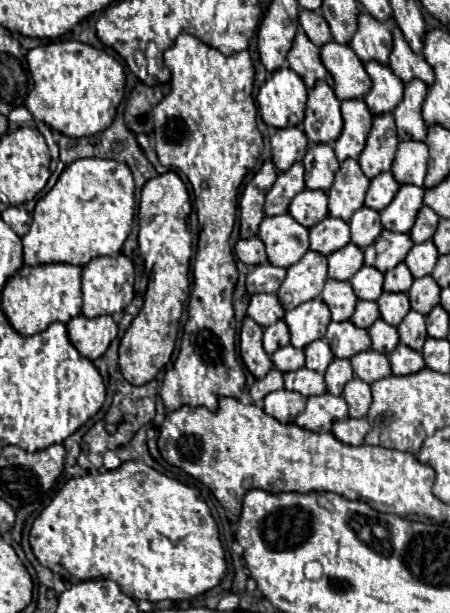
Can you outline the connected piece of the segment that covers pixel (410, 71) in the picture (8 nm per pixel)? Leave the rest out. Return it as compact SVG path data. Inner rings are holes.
M398 28L394 30L394 48L390 54L390 68L404 84L414 78L426 82L428 86L434 84L434 72L430 72L430 64L426 64L426 60L422 60L420 54L414 54L410 50L410 46L406 44Z

